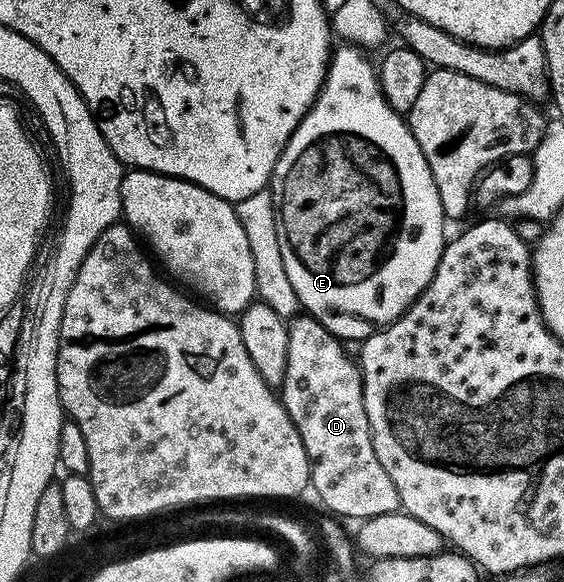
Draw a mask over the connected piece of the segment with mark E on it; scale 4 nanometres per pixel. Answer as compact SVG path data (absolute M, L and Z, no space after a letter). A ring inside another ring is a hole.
M340 45L340 48L338 47L331 52L328 71L324 75L324 85L316 97L316 102L304 114L304 119L298 125L298 129L294 129L286 149L280 155L275 169L272 170L270 190L276 210L278 246L282 248L282 265L286 265L286 277L290 277L290 285L294 285L301 308L313 319L317 319L337 339L363 341L377 329L395 321L424 292L426 285L430 285L438 269L440 254L444 251L446 220L442 201L438 197L438 185L434 185L434 177L430 173L430 165L414 133L408 127L407 118L401 112L394 110L380 92L378 71L374 63L371 63L367 59L369 56L357 46Z

